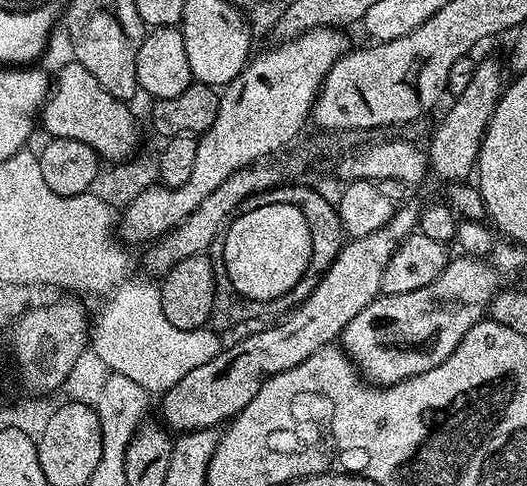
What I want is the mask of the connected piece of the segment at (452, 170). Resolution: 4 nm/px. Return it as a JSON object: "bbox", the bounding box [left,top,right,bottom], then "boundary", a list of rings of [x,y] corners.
{"bbox":[428,58,503,184],"boundary":[[[494,58],[479,61],[472,72],[472,84],[468,84],[466,91],[457,94],[450,111],[439,120],[428,145],[428,166],[442,184],[461,182],[475,173],[478,153],[503,89],[501,64]]]}

